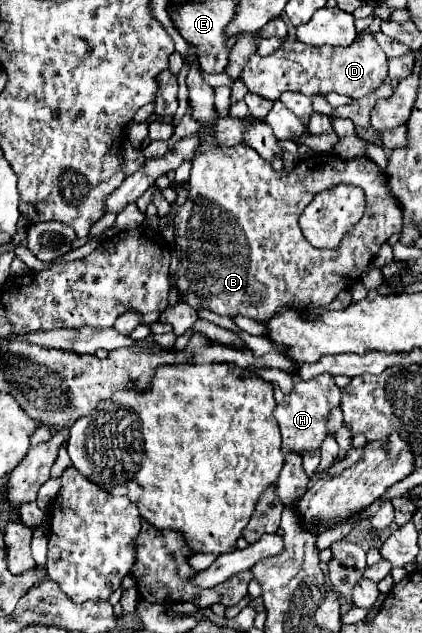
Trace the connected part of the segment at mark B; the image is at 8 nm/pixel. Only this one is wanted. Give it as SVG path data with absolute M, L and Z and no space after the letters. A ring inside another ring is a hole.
M188 45L186 83L188 83L192 117L202 127L200 149L192 159L188 199L180 207L178 215L174 217L176 251L180 259L180 265L176 269L176 279L178 279L180 295L184 297L184 303L188 303L194 309L210 309L218 315L228 315L228 317L244 315L260 323L268 323L276 315L276 311L280 313L292 305L296 307L330 305L338 297L338 293L348 287L350 277L354 283L364 275L364 271L370 267L370 261L380 251L380 247L390 239L390 235L400 233L402 209L394 199L392 189L388 189L386 173L380 171L380 167L368 157L356 157L346 161L336 155L308 157L308 161L300 161L292 173L286 173L286 171L274 171L272 163L262 159L246 143L240 143L234 147L216 145L216 135L212 131L218 119L218 111L214 105L214 89L204 83L196 53L198 49L194 45ZM341 183L356 185L364 191L366 198L364 217L352 229L354 233L346 235L346 241L340 245L340 249L334 249L334 251L316 249L302 235L298 219L316 193Z

